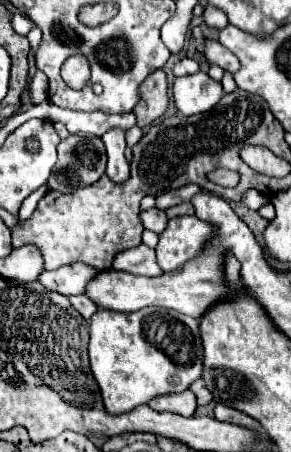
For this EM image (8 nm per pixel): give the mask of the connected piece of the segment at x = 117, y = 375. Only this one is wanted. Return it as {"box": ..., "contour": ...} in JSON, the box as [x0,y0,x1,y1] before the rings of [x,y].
{"box":[90,307,202,415],"contour":[[[144,307],[134,313],[116,313],[110,309],[98,309],[90,323],[90,367],[100,387],[102,403],[106,413],[120,415],[128,413],[136,405],[144,405],[150,399],[166,393],[186,391],[194,379],[202,377],[202,339],[198,321],[178,311],[162,307]]]}

